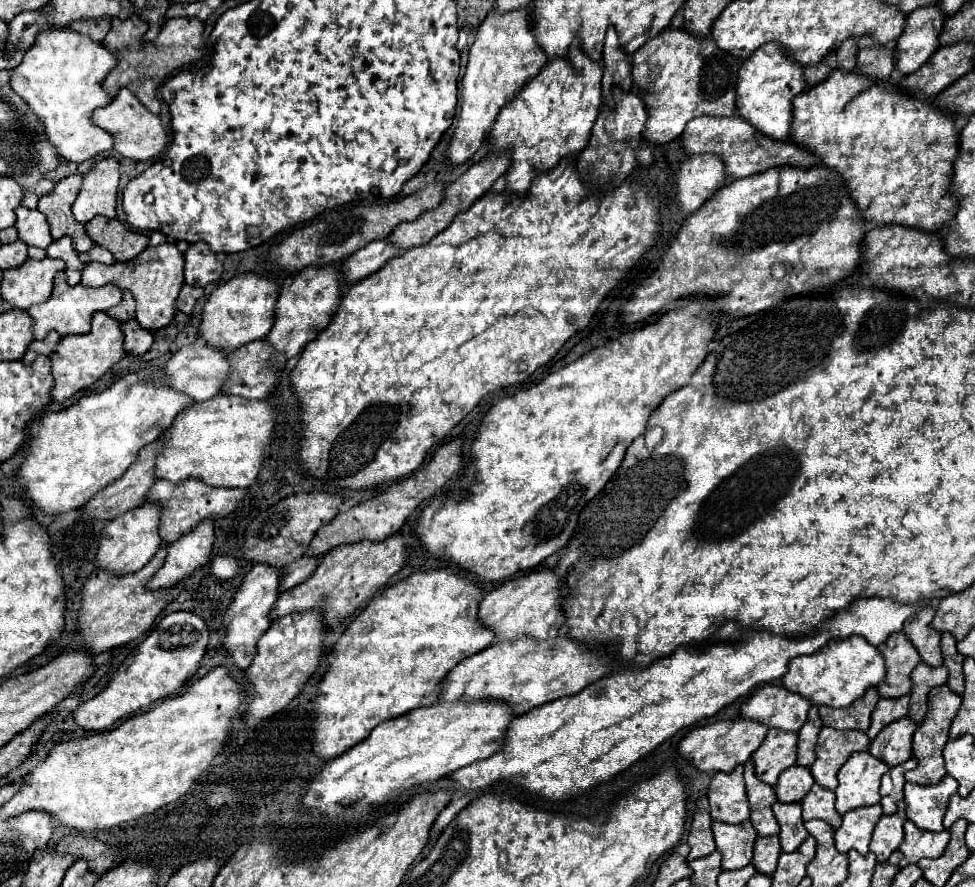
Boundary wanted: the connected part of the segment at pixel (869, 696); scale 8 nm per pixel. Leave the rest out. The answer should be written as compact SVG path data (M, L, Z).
M869 688L865 696L855 700L847 708L829 708L819 706L819 714L823 718L825 726L837 728L837 730L863 730L867 732L871 724L871 712L875 710L875 704L879 700L877 688Z

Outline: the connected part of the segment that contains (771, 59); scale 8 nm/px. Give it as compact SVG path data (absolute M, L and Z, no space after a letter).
M763 44L757 48L739 68L737 88L735 88L735 102L739 116L747 118L763 136L771 140L787 140L793 108L791 100L805 90L803 68L797 66L793 58L789 58L781 46L777 44Z

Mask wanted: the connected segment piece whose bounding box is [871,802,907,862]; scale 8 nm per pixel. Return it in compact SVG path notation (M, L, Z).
M899 802L899 810L891 816L883 816L879 824L875 826L873 840L871 840L871 852L875 852L877 862L885 862L891 852L899 848L903 842L903 824L905 824L905 802Z

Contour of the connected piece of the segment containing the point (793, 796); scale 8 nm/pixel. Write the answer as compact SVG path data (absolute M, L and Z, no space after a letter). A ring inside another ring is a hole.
M791 766L779 774L779 780L775 784L777 800L779 802L801 802L803 796L813 786L813 776L809 768L803 766Z

